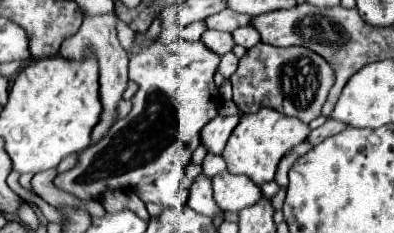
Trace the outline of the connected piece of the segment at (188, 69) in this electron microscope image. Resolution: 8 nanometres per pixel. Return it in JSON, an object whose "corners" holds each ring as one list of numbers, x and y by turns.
{"corners":[[138,33,130,59,130,79,140,85,138,93,132,97,134,107,130,115,122,121,118,119,108,129,102,141,92,143,78,155,78,163,70,171,64,171,54,179,54,185,60,191,66,191,82,201,90,201,100,199,100,195,110,189,132,189,142,183,154,183,156,173,170,165,178,153,182,153,182,167,188,165,194,149,200,145,200,129,218,115,222,97,214,85,214,73,218,71,220,57,214,51,210,51,202,41,186,41,186,63,170,63,180,55,178,47,182,45,182,41,176,41,172,45,160,45,158,41,154,41,150,47,142,45,142,41,144,35]]}

